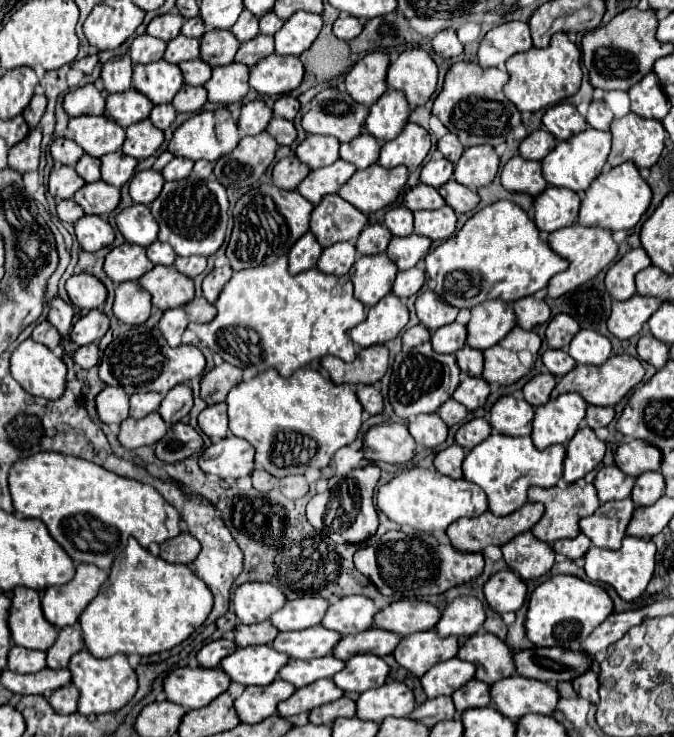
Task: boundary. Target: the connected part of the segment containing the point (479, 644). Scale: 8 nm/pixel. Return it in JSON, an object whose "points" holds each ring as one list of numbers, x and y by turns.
{"points":[[474,633,458,649,458,655,464,661,476,665,476,679,492,685,504,677,514,675,512,653,494,633]]}

